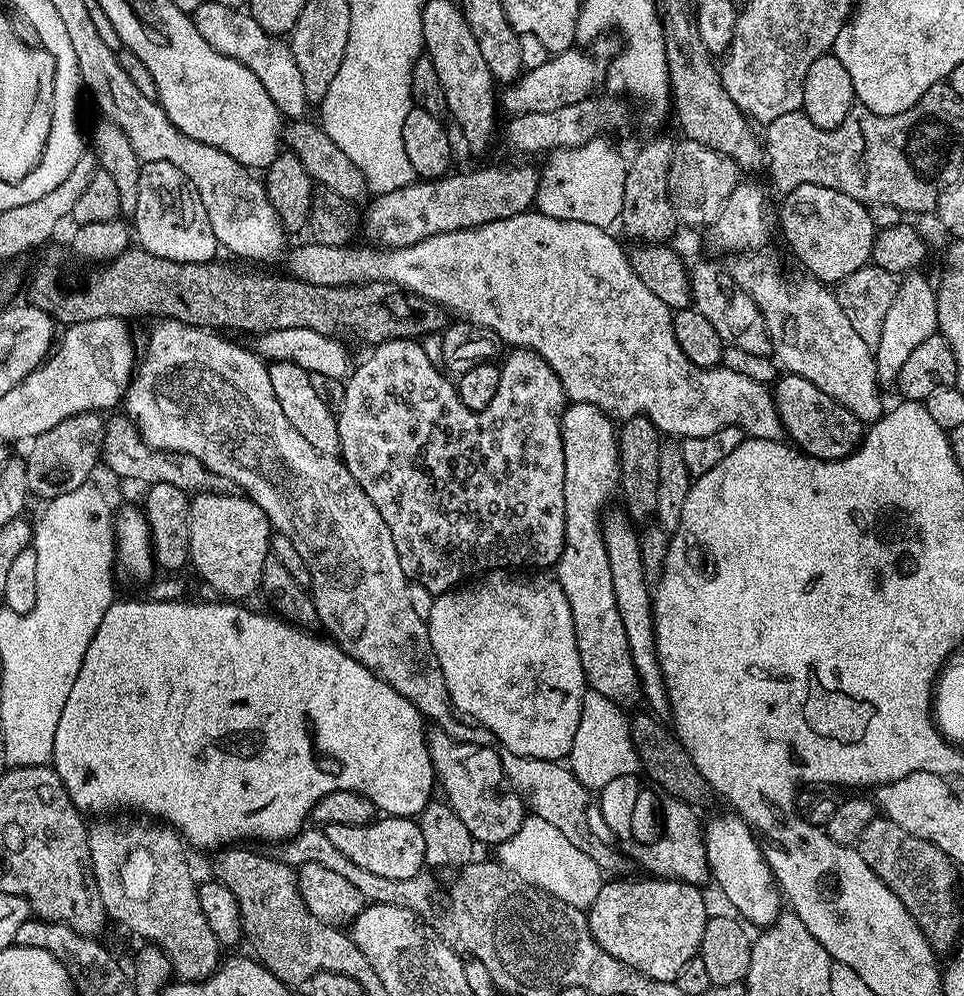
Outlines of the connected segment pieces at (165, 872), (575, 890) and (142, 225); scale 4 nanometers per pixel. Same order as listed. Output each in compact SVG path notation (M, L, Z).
M96 818L88 824L88 845L90 846L90 862L92 863L92 876L96 880L96 885L98 886L98 890L102 894L102 898L104 899L104 905L106 906L108 912L110 913L111 919L113 921L116 920L120 924L125 924L126 927L129 928L130 931L133 932L136 936L141 936L144 939L144 942L154 942L155 947L161 948L162 951L166 954L166 958L172 963L172 971L175 973L180 980L205 980L206 977L212 975L213 971L220 966L220 962L222 959L222 945L218 942L218 938L214 938L214 930L210 930L210 925L206 923L206 914L202 914L202 905L198 902L198 880L195 880L192 877L192 868L188 865L188 852L189 849L186 847L185 841L182 839L179 832L176 831L175 828L169 826L164 822L153 822L148 818L136 818L140 820L108 820L112 818Z
M535 814L525 815L520 829L498 846L498 852L500 852L498 863L506 870L510 870L513 876L522 878L522 882L530 882L534 887L541 888L543 892L549 892L551 896L562 902L570 902L570 906L587 910L591 908L594 898L598 898L598 890L602 883L600 867L586 854L582 854L578 846L570 846L570 841L556 827L550 826L546 818Z
M150 162L144 164L138 178L138 206L134 219L134 236L138 239L139 247L158 258L170 258L174 262L183 264L206 264L217 259L218 245L214 238L214 230L206 218L206 210L202 206L202 198L190 186L190 182L170 162Z

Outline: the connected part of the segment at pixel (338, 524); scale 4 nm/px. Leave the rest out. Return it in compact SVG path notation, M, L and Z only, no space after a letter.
M167 318L157 319L153 324L156 325L153 326L152 333L148 336L148 345L142 348L142 355L132 373L132 380L128 383L128 391L122 397L123 411L136 427L136 431L139 432L142 439L151 448L157 448L163 452L181 452L198 458L198 462L203 464L205 468L209 468L214 475L226 478L229 485L236 487L237 484L240 487L237 489L246 493L248 499L254 501L268 515L269 525L279 535L290 538L290 542L294 542L294 547L298 549L298 554L302 554L302 562L306 562L312 579L310 591L316 607L316 619L321 625L324 623L325 630L323 629L323 631L345 652L350 653L355 660L362 662L371 672L383 678L390 686L394 686L394 690L398 690L398 694L402 694L402 698L410 701L420 711L421 716L431 721L435 727L446 730L446 734L450 734L462 742L481 744L487 748L493 747L497 743L493 732L486 730L482 725L465 718L463 715L457 714L450 707L446 678L442 678L442 666L438 666L438 654L434 654L434 646L430 646L428 625L425 620L418 618L418 613L410 606L410 594L408 593L410 581L408 575L402 570L402 562L398 550L394 546L390 526L386 526L382 514L378 514L378 506L374 506L374 502L370 502L370 498L366 498L366 490L362 490L362 486L358 486L358 482L354 482L354 474L350 474L350 470L346 470L344 461L314 450L314 446L310 446L310 442L306 442L306 438L302 438L302 434L298 434L298 430L294 430L294 426L290 426L286 414L282 414L282 406L278 406L278 398L274 398L274 390L270 386L268 364L261 360L255 351L248 349L247 352L242 345L232 341L235 339L229 338L219 331L196 328L192 324L182 323L181 320Z

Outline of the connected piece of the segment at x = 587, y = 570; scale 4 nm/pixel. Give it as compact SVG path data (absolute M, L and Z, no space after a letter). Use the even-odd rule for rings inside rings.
M572 402L565 407L560 429L566 530L564 549L554 565L554 579L562 586L566 602L570 602L578 658L582 658L587 687L598 694L606 694L606 698L618 705L628 706L632 699L640 696L640 679L634 668L634 658L630 658L618 602L614 602L614 581L610 578L610 558L606 558L602 527L602 513L609 507L608 499L617 495L620 486L618 428L612 417L598 410L598 406Z

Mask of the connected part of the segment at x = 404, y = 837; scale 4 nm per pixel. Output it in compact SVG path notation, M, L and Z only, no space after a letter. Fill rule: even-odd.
M385 815L360 826L329 824L326 831L330 842L334 842L350 862L358 862L358 866L370 870L370 874L392 879L414 878L425 867L426 842L422 842L422 830L415 819Z

